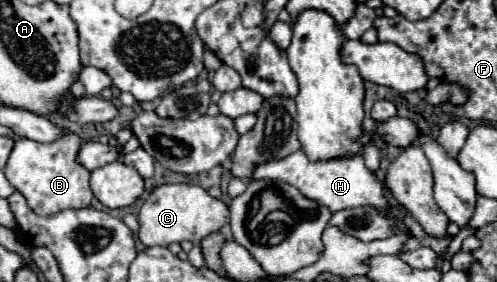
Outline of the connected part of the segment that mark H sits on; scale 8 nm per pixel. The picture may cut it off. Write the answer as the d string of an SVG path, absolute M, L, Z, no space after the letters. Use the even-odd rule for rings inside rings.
M297 150L295 154L279 160L279 162L271 160L267 164L257 166L253 178L269 178L269 180L289 182L291 186L301 190L301 194L305 194L307 198L327 206L331 212L345 210L345 208L359 208L359 206L371 206L373 210L379 210L379 212L385 212L391 208L391 204L385 196L383 184L379 182L375 172L371 172L365 166L363 156L309 162L307 156L303 154L303 150Z

